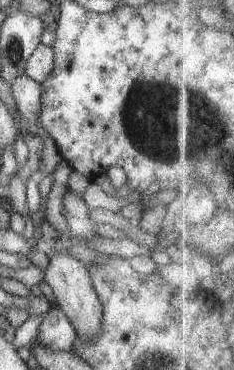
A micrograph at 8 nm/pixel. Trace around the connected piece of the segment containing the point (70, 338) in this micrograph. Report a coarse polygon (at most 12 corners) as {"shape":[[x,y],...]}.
{"shape":[[58,307],[48,308],[36,341],[53,352],[73,351],[78,334]]}

